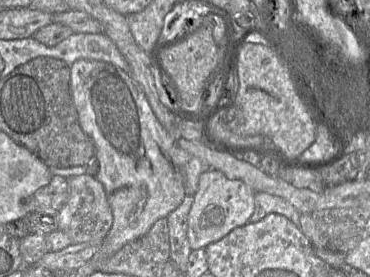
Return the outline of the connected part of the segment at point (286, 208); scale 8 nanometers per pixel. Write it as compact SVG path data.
M255 192L254 203L255 209L248 223L256 223L268 214L279 214L288 218L301 230L301 213L286 199L265 192Z

